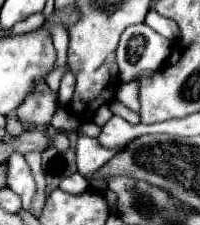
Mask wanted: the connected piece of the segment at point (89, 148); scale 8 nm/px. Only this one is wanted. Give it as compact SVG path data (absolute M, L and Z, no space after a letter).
M78 137L76 143L76 159L78 159L78 173L82 177L92 177L98 167L108 163L116 153L120 153L124 147L107 149L98 143L98 139L92 137Z

